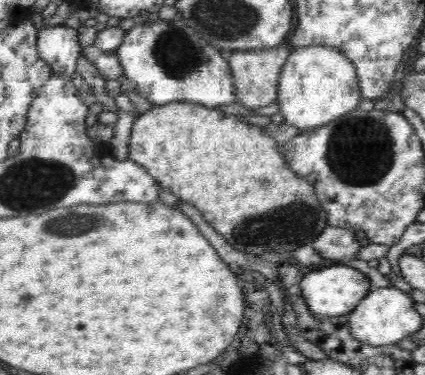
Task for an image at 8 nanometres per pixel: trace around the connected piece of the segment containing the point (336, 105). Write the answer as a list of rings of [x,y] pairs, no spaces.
[[[308,45],[294,49],[292,55],[286,60],[279,78],[276,102],[278,102],[279,112],[284,118],[283,124],[296,127],[300,134],[309,133],[358,107],[362,93],[358,73],[355,70],[351,58],[348,58],[347,54],[344,54],[343,50],[339,48],[328,45]]]

